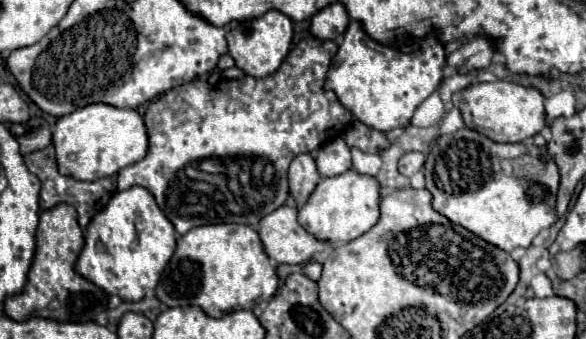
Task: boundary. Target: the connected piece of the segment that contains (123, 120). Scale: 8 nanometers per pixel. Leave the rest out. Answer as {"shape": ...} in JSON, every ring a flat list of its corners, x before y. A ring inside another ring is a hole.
{"shape":[[94,103,60,117,54,127,52,143,62,175,72,175,80,181,96,181,116,175,120,169,140,161,148,153,148,131,138,111]]}

